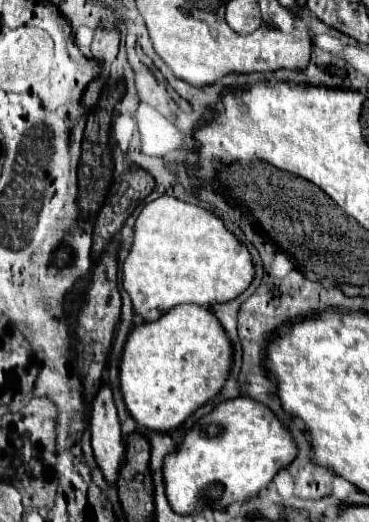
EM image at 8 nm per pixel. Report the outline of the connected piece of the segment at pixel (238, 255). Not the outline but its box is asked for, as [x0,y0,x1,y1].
[124,196,254,320]

